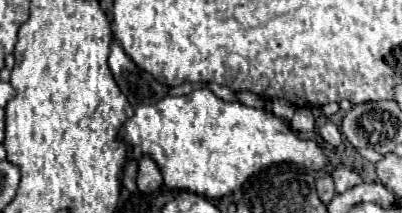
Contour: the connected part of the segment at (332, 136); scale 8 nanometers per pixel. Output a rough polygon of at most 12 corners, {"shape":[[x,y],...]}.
{"shape":[[333,123],[321,125],[319,135],[331,147],[339,147],[343,137]]}

